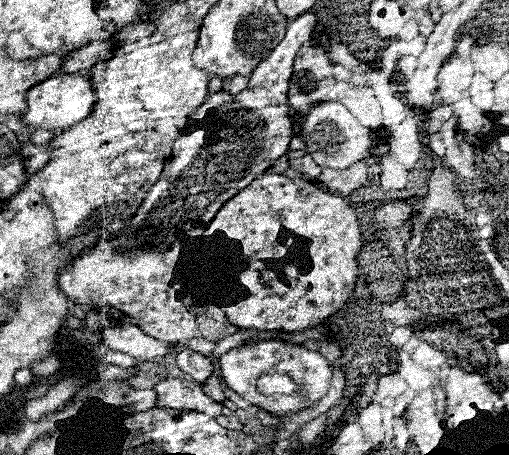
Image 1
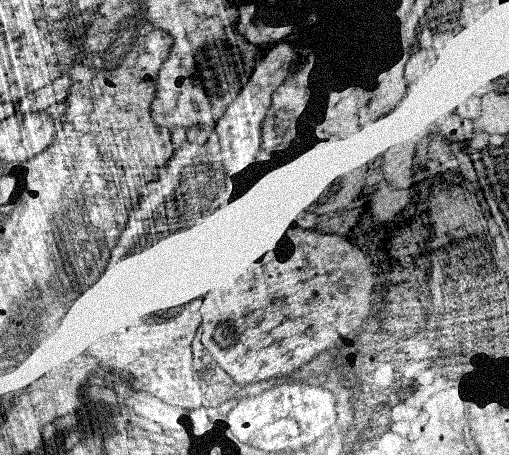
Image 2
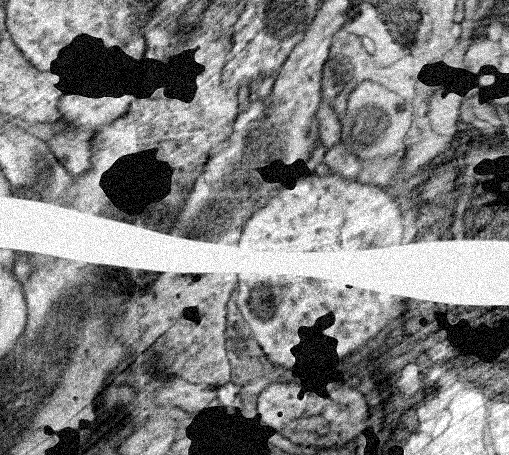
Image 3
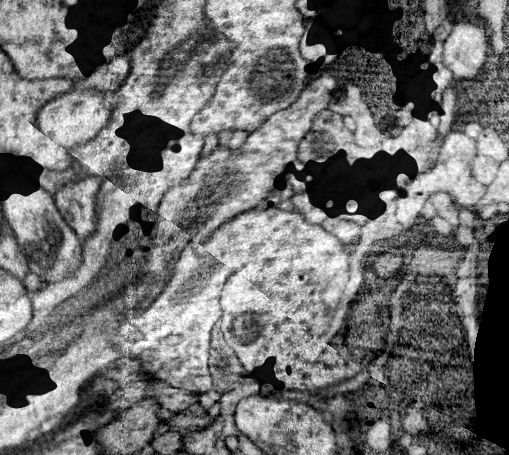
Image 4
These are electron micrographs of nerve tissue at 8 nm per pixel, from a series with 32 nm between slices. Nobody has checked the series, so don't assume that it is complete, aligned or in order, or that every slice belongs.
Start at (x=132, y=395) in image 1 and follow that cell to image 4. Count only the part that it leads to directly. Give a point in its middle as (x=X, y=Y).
(x=171, y=442)

